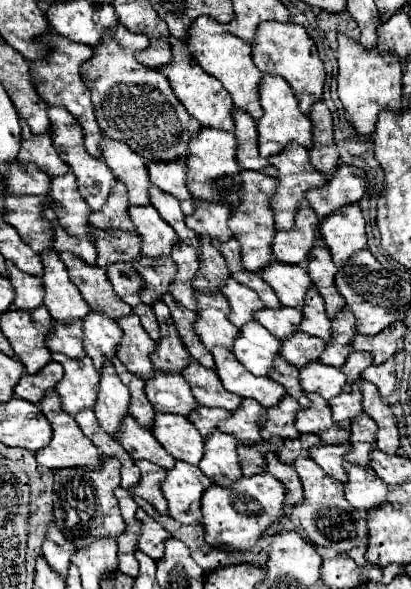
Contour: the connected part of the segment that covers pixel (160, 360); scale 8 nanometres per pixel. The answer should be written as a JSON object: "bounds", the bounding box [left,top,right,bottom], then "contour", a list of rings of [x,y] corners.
{"bounds":[152,302,190,374],"contour":[[[156,302],[154,312],[156,312],[156,318],[160,324],[162,338],[158,340],[156,352],[152,356],[152,364],[154,364],[154,368],[162,370],[164,374],[180,374],[190,362],[190,354],[174,326],[174,318],[172,318],[168,306],[164,302]]]}

